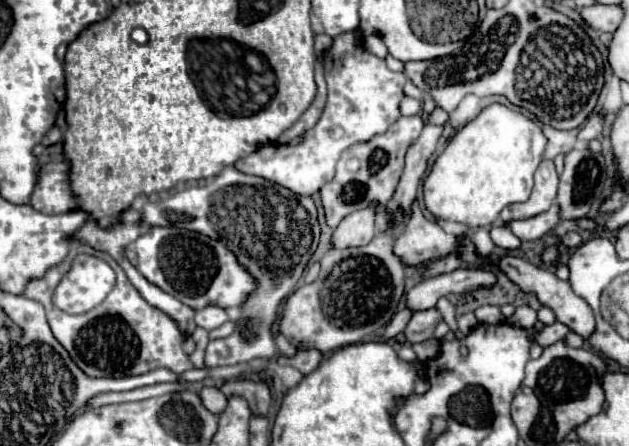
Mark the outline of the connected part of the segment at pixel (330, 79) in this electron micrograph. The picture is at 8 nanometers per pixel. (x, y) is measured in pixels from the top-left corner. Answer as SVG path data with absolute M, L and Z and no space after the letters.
M350 31L350 33L342 33L342 35L334 37L334 45L324 55L324 69L326 69L326 83L328 83L328 101L326 101L320 121L304 133L304 143L300 143L300 145L278 145L278 143L264 145L262 149L248 155L246 159L240 159L236 163L236 169L244 171L248 175L260 175L272 183L278 183L278 185L290 189L296 195L314 195L320 191L320 187L324 183L328 183L334 177L336 161L340 159L340 153L348 145L368 141L370 137L374 137L378 133L386 133L386 129L400 117L400 101L404 97L402 87L406 83L406 77L404 77L404 73L390 71L384 59L368 53L360 43L358 31Z

